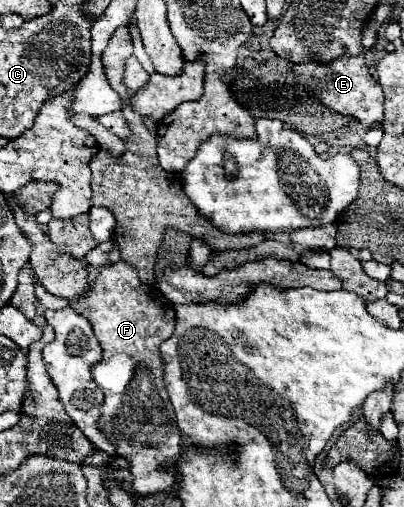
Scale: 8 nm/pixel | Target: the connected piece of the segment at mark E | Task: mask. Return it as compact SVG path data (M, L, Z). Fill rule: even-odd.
M341 57L333 63L301 63L293 65L297 79L311 91L319 101L323 101L331 111L351 115L365 125L381 123L383 121L383 91L381 85L371 77L369 69L365 67L365 57Z

